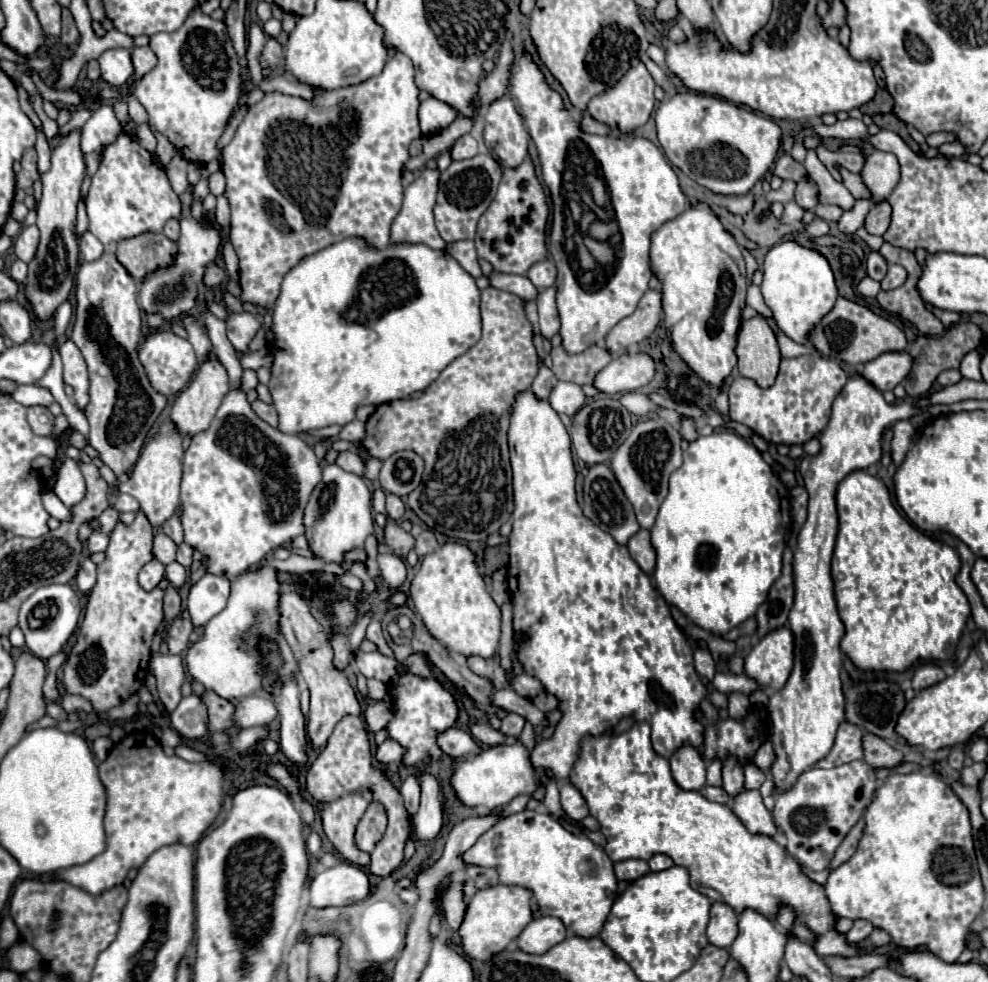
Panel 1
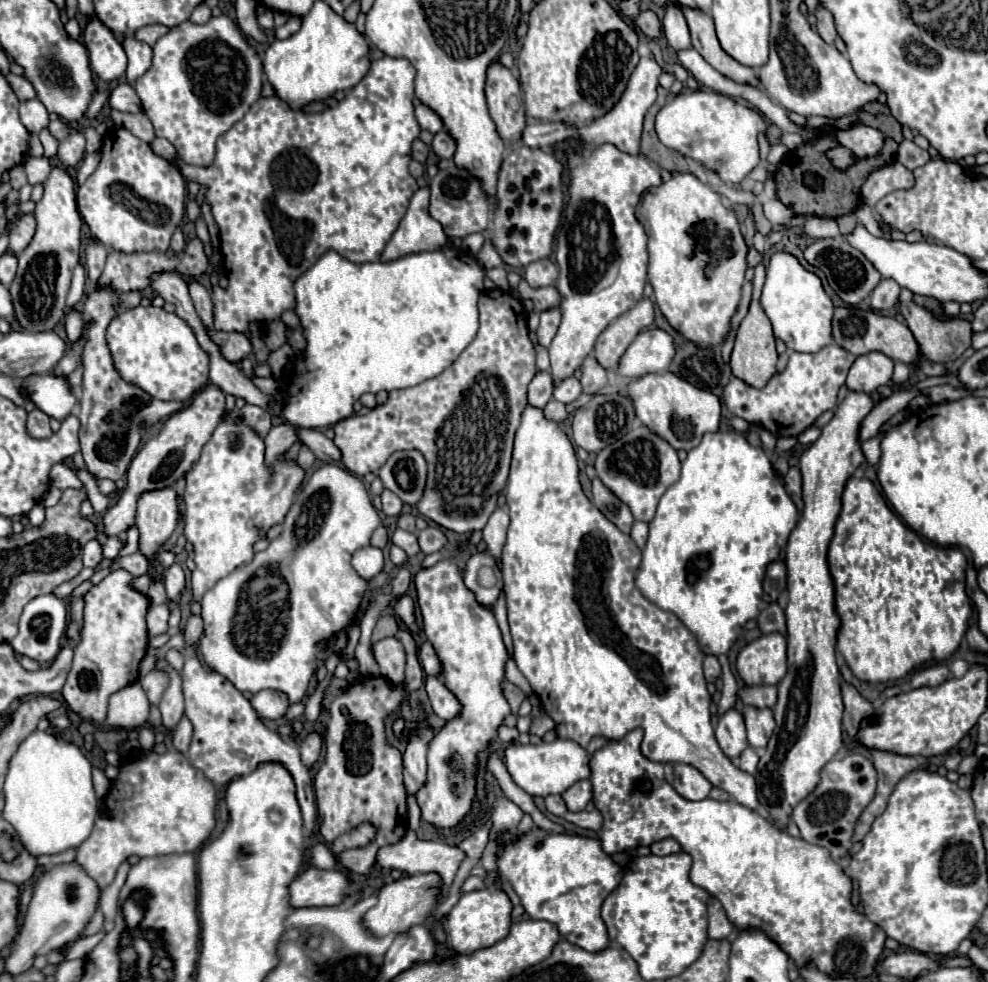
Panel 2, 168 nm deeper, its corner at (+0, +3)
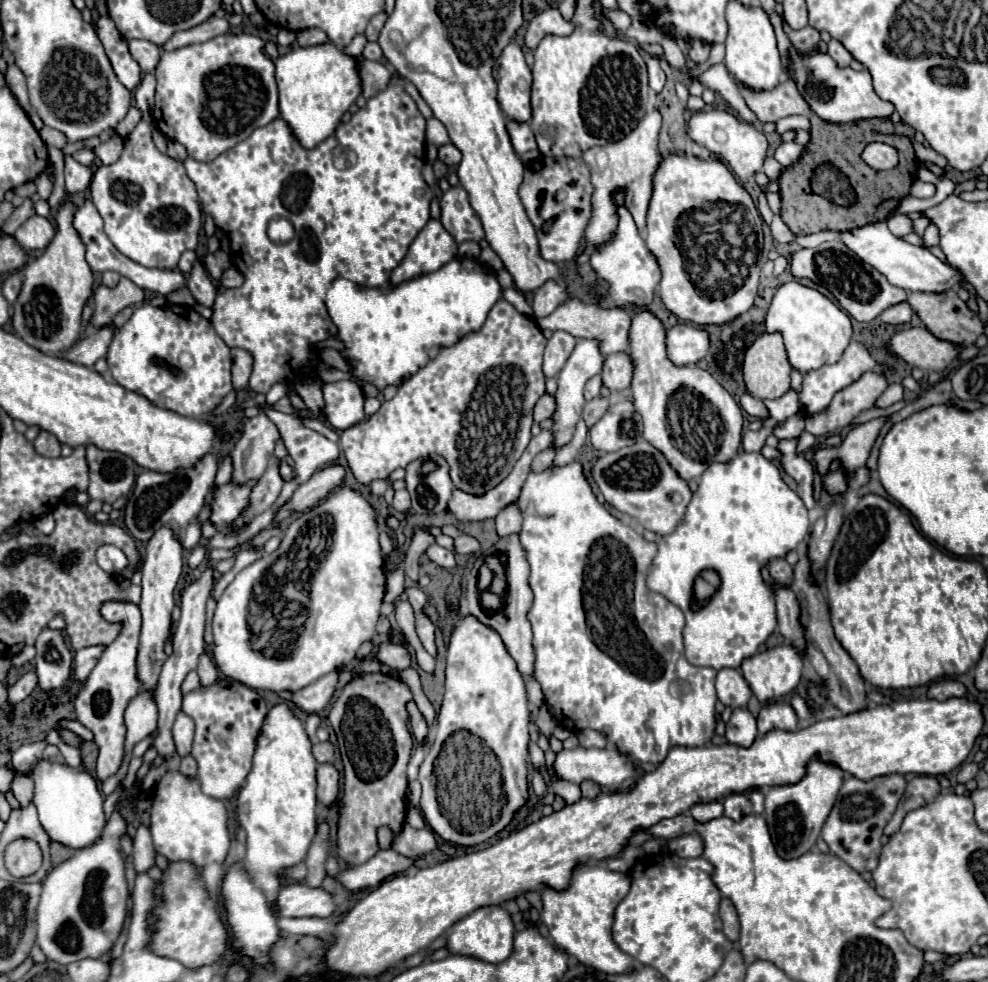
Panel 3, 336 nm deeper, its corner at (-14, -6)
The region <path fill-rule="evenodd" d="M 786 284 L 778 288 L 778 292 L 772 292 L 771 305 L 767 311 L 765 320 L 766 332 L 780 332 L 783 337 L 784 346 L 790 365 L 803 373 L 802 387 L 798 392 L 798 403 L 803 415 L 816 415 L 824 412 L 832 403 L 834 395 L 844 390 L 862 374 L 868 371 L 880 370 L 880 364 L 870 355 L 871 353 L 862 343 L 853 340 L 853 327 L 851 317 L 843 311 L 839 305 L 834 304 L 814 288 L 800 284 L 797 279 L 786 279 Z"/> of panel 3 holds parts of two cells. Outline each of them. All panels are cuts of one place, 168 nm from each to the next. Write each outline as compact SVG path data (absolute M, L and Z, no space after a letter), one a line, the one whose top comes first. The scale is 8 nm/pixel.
M795 278L785 281L776 294L772 292L765 320L766 332L782 334L790 365L801 373L838 362L853 340L851 317L818 290L800 284Z
M851 340L838 362L803 373L804 380L802 380L802 387L800 388L800 392L798 392L800 412L803 415L816 415L824 412L832 403L834 395L837 392L844 390L844 388L856 382L865 372L880 370L880 364L870 355L871 353L866 346L860 342Z

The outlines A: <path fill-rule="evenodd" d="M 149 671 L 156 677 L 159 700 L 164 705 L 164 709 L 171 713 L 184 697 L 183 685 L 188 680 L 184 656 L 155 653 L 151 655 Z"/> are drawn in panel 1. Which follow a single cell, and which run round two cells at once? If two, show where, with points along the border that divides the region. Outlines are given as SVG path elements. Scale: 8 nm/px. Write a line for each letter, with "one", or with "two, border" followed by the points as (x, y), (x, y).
A: one

